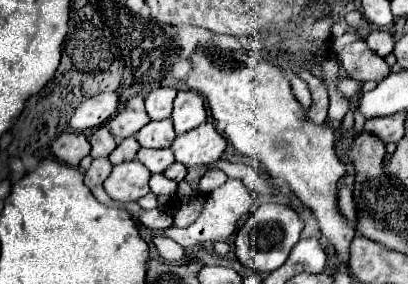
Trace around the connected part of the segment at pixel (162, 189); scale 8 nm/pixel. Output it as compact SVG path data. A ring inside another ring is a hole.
M162 173L153 174L149 181L150 191L156 196L173 195L177 191L177 183L169 180Z

